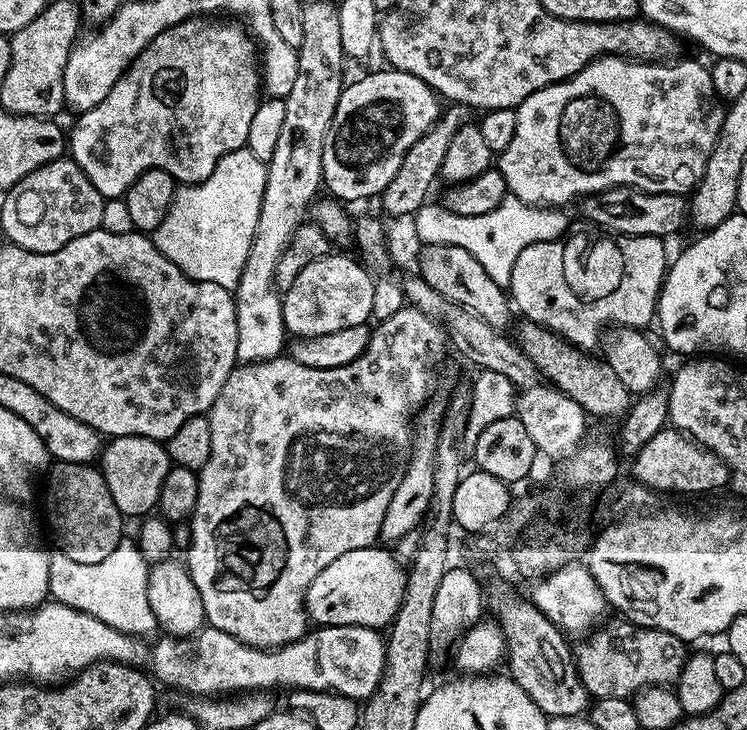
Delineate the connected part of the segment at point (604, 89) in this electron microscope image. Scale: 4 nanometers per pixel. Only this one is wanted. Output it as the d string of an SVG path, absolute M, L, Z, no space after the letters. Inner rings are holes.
M599 56L586 65L578 74L568 80L546 86L544 91L530 94L516 109L518 126L514 126L514 142L499 153L498 167L502 178L506 178L509 193L515 199L535 204L542 208L560 208L571 200L594 196L611 188L637 188L639 192L669 192L670 194L688 194L699 184L704 176L710 154L720 137L726 111L725 101L714 90L712 73L703 68L696 60L677 59L675 62L645 62L627 56Z

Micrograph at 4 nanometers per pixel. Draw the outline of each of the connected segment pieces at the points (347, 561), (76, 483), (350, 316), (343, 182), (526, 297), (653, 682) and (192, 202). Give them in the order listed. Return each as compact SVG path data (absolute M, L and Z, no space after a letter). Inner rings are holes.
M384 546L350 550L334 558L314 582L304 591L304 610L313 625L362 626L384 630L398 614L404 598L408 573L395 561L393 553Z
M65 460L53 463L47 469L46 480L48 476L48 489L43 489L42 500L44 496L44 512L48 515L48 528L52 531L52 536L56 539L55 547L62 554L72 558L74 562L96 563L104 558L114 554L116 547L119 546L122 539L122 533L125 521L120 515L118 506L114 506L114 498L104 481L104 473L99 467L92 464L75 464Z
M335 254L323 256L318 262L310 262L290 287L283 289L282 318L289 337L334 334L346 330L346 326L369 323L374 306L374 276L356 260Z
M395 70L388 72L372 72L361 80L345 83L338 98L338 106L334 110L334 118L330 122L330 130L326 134L326 142L322 150L322 170L324 171L323 187L328 188L333 197L341 202L348 200L368 200L379 197L390 186L390 178L398 174L398 166L406 158L406 154L429 130L435 126L442 115L441 97L422 78L414 78L414 74L406 74Z
M603 230L588 231L592 232L573 231L559 240L526 246L526 250L518 254L518 262L514 262L507 287L511 303L523 319L541 324L581 350L592 350L596 343L597 347L605 335L604 328L647 329L647 324L651 320L653 323L657 315L660 290L670 267L670 255L664 245L667 243L661 237L617 236Z
M627 622L619 623L612 624L609 628L601 626L575 645L577 674L589 697L596 700L627 700L635 697L643 688L675 685L690 655L689 645L674 634L666 634L666 630L639 628L636 624Z
M247 146L226 154L214 166L214 174L200 184L185 184L177 187L176 197L172 199L170 210L154 233L154 243L158 251L174 266L178 266L191 280L218 282L218 286L232 290L242 278L250 246L254 242L254 230L258 226L258 214L262 210L262 198L266 190L268 165L254 158Z

